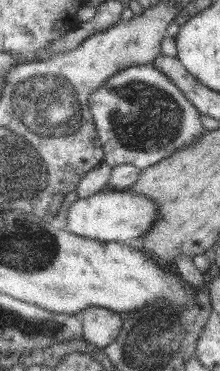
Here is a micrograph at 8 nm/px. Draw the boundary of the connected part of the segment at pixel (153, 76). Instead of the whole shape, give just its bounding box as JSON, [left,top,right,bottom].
[88,62,204,171]

